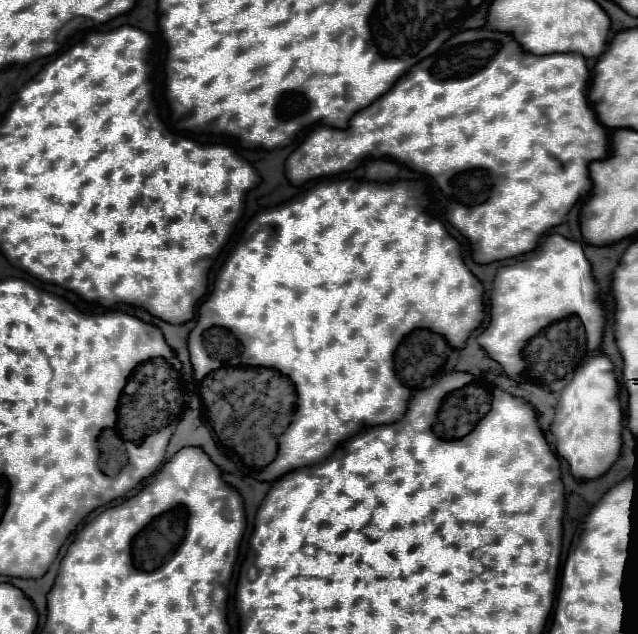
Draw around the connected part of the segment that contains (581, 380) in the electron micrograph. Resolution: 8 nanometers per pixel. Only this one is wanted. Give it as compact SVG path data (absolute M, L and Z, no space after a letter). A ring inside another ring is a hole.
M598 354L584 362L572 382L560 392L558 408L550 432L556 438L556 452L570 466L570 474L576 480L592 480L608 472L608 468L620 456L620 432L622 432L622 408L618 400L618 382L614 366L608 356Z

